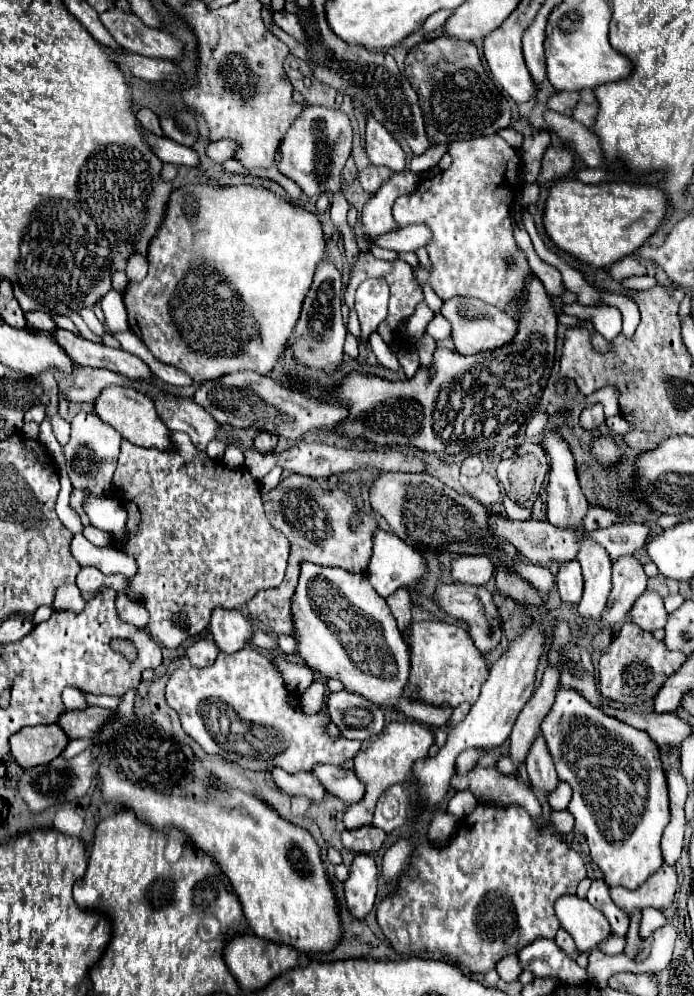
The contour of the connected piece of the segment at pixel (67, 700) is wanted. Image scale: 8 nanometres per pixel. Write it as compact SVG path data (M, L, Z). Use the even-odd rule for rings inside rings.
M68 687L68 689L62 693L64 705L66 705L68 709L84 709L84 707L86 707L86 703L78 703L78 695L82 695L78 689Z

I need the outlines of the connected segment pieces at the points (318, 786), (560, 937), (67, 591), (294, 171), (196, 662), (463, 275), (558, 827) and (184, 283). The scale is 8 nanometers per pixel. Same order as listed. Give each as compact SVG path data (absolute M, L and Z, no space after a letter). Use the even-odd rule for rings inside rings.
M272 767L270 769L270 777L274 777L274 783L280 791L284 793L292 793L292 795L304 795L310 801L322 801L322 797L326 795L326 789L322 787L322 783L312 775L312 773L286 773L280 767Z
M560 929L558 931L558 935L556 935L556 945L566 953L566 955L574 955L576 953L576 943L574 943L574 939L564 931L564 929Z
M76 584L63 585L58 589L56 599L54 599L54 609L56 611L64 611L64 609L82 611L82 607L86 607L86 599L82 597ZM66 603L70 603L70 605L66 605Z
M306 107L304 113L296 119L296 123L288 129L288 133L282 139L280 145L282 159L278 161L278 171L284 177L292 179L296 185L300 185L308 197L332 193L332 223L344 239L344 253L348 259L348 267L352 271L354 263L358 263L360 247L356 241L356 231L346 221L348 201L342 195L342 185L340 185L342 183L340 175L350 155L350 147L352 147L352 127L342 111L328 107Z
M200 639L200 641L196 641L184 649L184 657L190 661L192 667L200 669L200 667L210 667L216 661L218 651L220 649L214 645L214 641Z
M498 135L450 143L448 153L452 157L452 164L448 171L442 171L434 179L424 179L414 193L400 195L392 207L392 215L394 215L398 229L404 229L404 227L416 225L416 223L424 223L432 231L432 239L430 239L430 243L426 243L430 267L424 267L424 265L412 267L414 279L420 287L430 285L442 301L446 301L454 295L478 297L478 299L498 307L500 311L514 315L514 309L508 303L520 295L522 283L524 283L526 275L530 273L524 253L520 253L516 249L516 243L512 237L510 215L508 215L510 203L514 201L516 193L522 187L520 179L518 179L520 155L516 149L512 149Z
M552 811L550 813L550 825L554 827L556 833L566 835L572 831L574 827L574 817L568 811Z
M184 185L170 193L166 211L162 215L162 223L158 227L158 233L150 241L148 247L148 275L142 283L128 283L124 289L124 305L128 309L128 323L130 329L146 343L150 353L168 365L174 365L188 373L194 383L204 383L210 379L218 379L226 373L238 373L238 371L256 371L260 375L268 375L272 367L276 365L278 357L282 355L284 347L288 345L288 339L298 323L302 301L312 285L314 269L324 259L324 235L322 225L318 217L298 205L286 203L282 197L278 197L272 191L256 189L252 185L238 185L238 187L210 187L210 185Z

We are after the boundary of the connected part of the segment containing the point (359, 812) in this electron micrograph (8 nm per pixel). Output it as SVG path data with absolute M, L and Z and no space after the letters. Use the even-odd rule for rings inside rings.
M418 721L390 723L382 729L380 735L376 735L374 739L366 739L362 743L358 755L354 757L354 773L358 775L358 779L366 787L366 793L358 803L346 807L346 811L344 811L346 829L358 829L358 827L370 825L372 817L374 817L374 807L376 807L382 791L386 791L390 785L404 783L410 775L412 763L418 759L424 759L428 755L428 749L432 743L434 743L432 731Z

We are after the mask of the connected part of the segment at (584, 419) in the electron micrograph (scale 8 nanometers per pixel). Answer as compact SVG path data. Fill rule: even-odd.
M596 403L590 409L584 409L584 413L580 415L580 427L584 431L590 431L592 435L602 433L602 423L604 423L604 411L600 403Z

